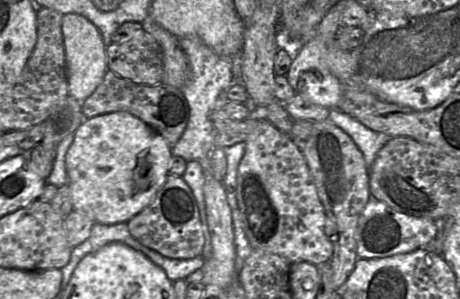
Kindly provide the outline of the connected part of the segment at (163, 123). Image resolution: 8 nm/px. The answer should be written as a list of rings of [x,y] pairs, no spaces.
[[[108,70],[102,83],[82,103],[85,119],[113,112],[127,112],[157,131],[170,148],[179,141],[189,120],[189,106],[180,89],[164,83],[155,86],[137,84]]]

